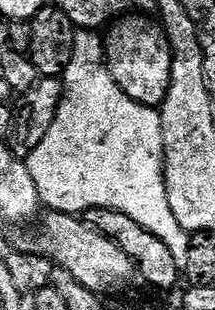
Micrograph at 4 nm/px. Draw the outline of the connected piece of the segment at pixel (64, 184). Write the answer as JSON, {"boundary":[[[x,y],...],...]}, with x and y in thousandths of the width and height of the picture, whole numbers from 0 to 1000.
{"boundary":[[[367,94],[349,106],[335,194],[316,194],[316,219],[284,242],[284,258],[307,294],[279,323],[260,387],[242,387],[242,413],[223,413],[223,439],[186,452],[167,490],[116,513],[121,539],[149,555],[149,581],[167,581],[181,655],[219,681],[349,697],[395,694],[405,677],[447,671],[577,684],[577,697],[614,697],[633,723],[744,761],[744,774],[800,800],[800,826],[828,848],[860,848],[888,758],[837,735],[837,710],[819,710],[800,658],[781,658],[749,365],[712,342],[633,335],[633,323],[614,323],[614,310],[577,300],[558,271],[521,258],[521,232],[493,216],[479,113],[433,97]]]}

